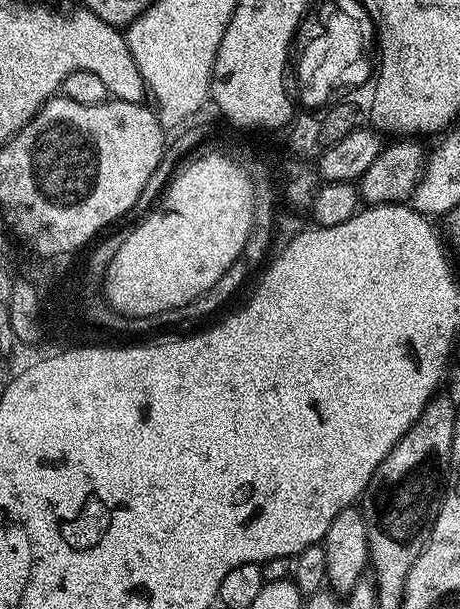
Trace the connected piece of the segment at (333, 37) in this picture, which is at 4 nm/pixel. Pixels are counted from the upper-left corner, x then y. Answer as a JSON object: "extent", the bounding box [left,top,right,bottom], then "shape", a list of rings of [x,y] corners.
{"extent":[297,17,375,109],"shape":[[[355,17],[353,21],[339,21],[337,27],[323,27],[321,36],[314,43],[306,45],[301,64],[297,67],[297,83],[301,86],[301,103],[305,109],[324,108],[341,97],[336,95],[370,82],[375,61],[353,61],[361,49],[361,19],[363,17]]]}

